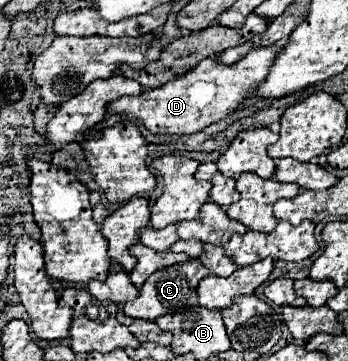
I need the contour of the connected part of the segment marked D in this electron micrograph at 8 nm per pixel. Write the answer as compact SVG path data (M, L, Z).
M274 46L256 48L256 50L250 50L240 62L236 62L232 66L224 66L212 58L206 58L196 68L192 68L180 76L174 76L164 86L144 90L144 94L140 94L140 96L124 96L116 102L110 102L108 112L134 116L154 134L198 132L198 130L206 128L208 124L218 122L226 114L240 108L240 104L248 98L248 90L258 86L266 78L268 70L276 58L276 52L278 52L278 48L274 48Z

